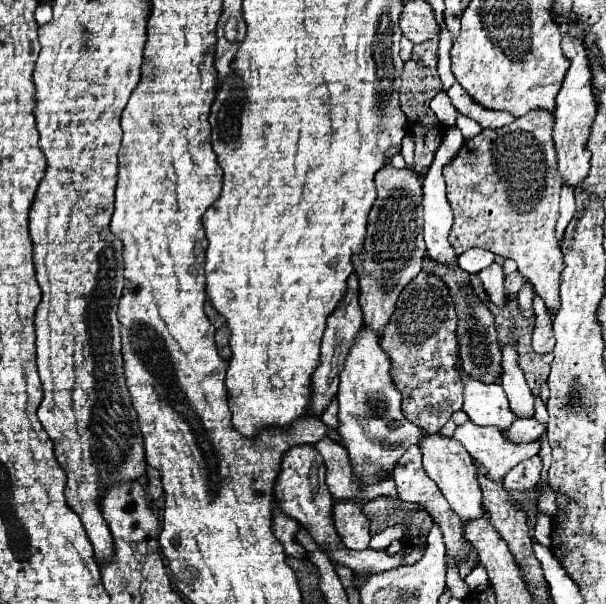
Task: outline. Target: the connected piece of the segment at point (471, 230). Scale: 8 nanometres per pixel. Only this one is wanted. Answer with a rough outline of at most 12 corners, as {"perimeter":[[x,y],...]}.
{"perimeter":[[554,116],[466,140],[444,178],[454,252],[514,260],[560,306]]}

